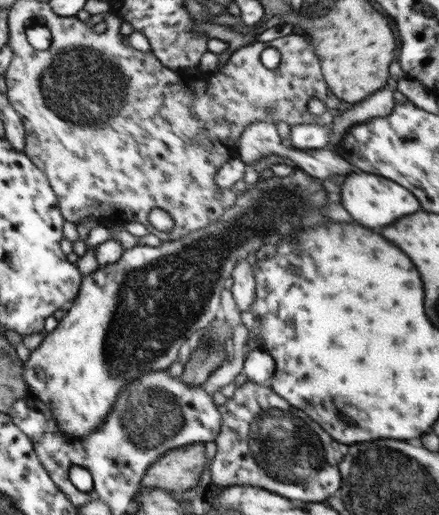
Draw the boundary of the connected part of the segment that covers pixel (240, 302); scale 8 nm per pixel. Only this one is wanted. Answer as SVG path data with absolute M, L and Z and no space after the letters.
M245 257L237 261L230 277L233 278L231 292L235 303L237 303L237 308L240 311L251 310L251 306L255 303L257 286L253 267Z

